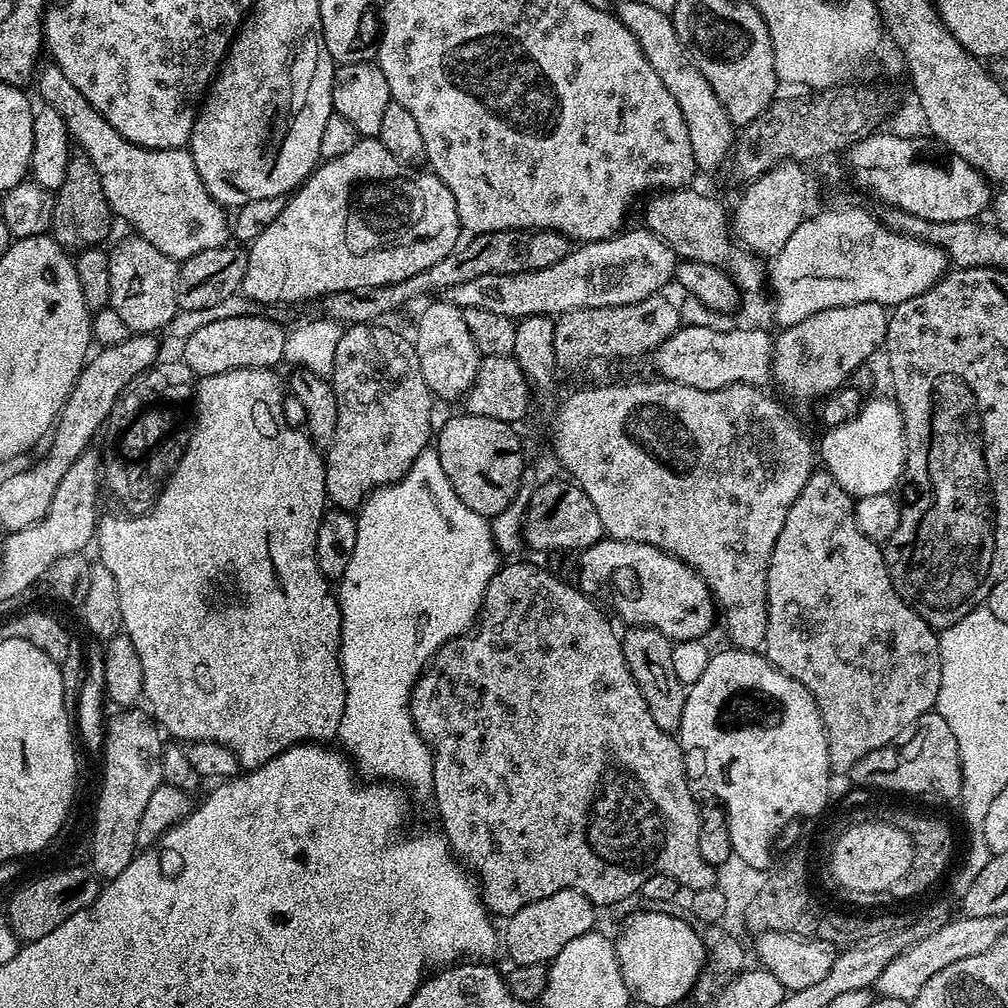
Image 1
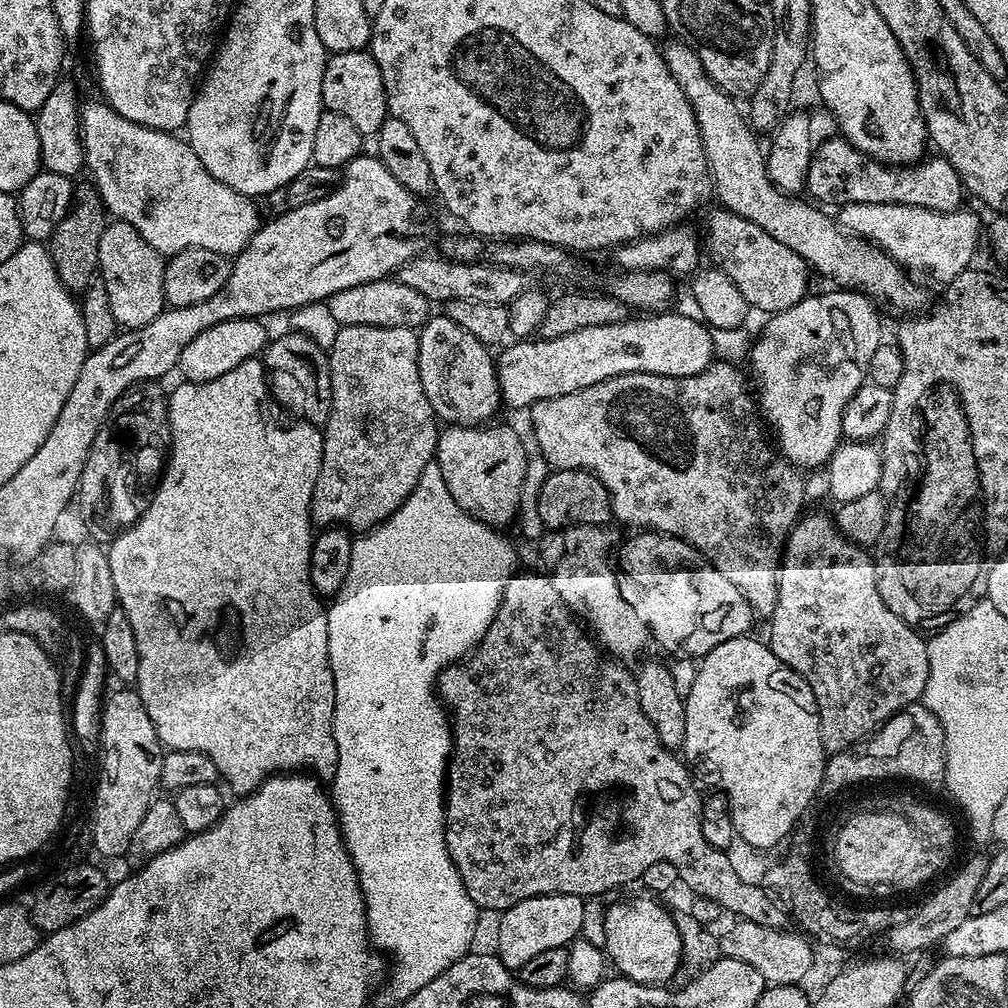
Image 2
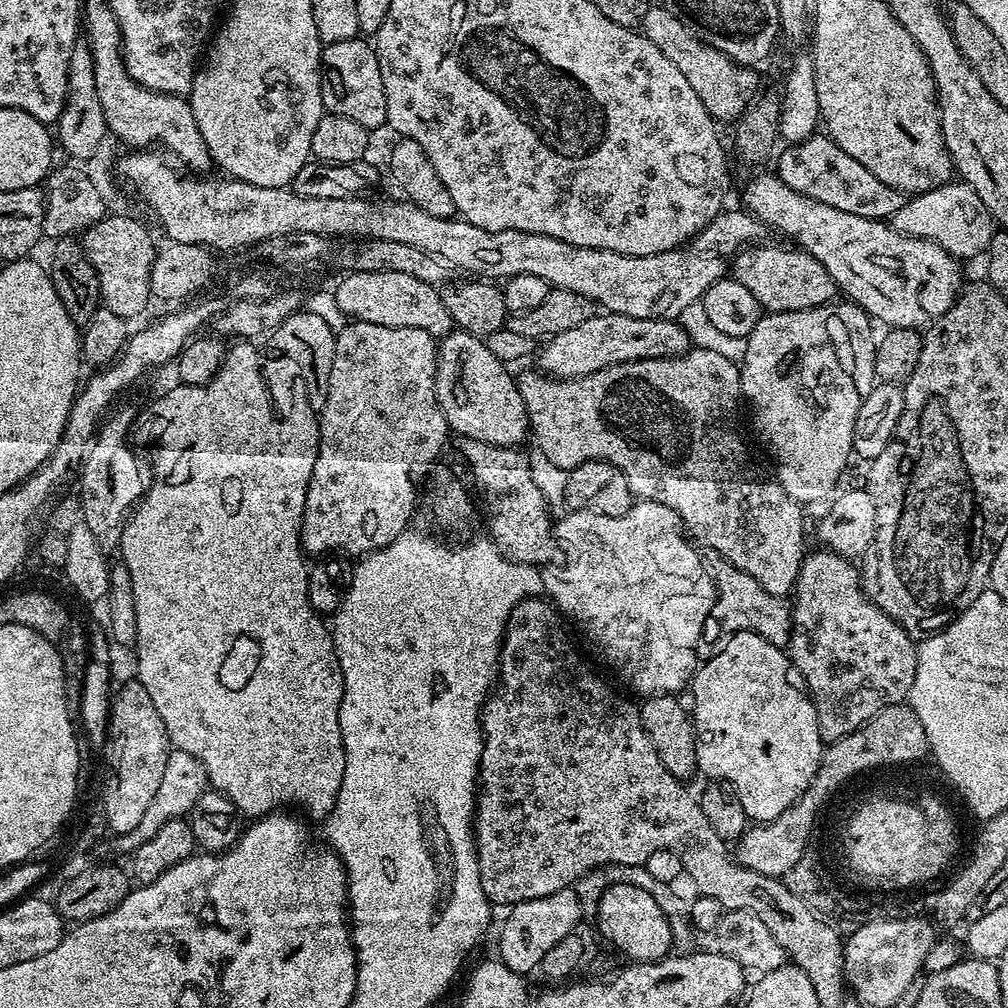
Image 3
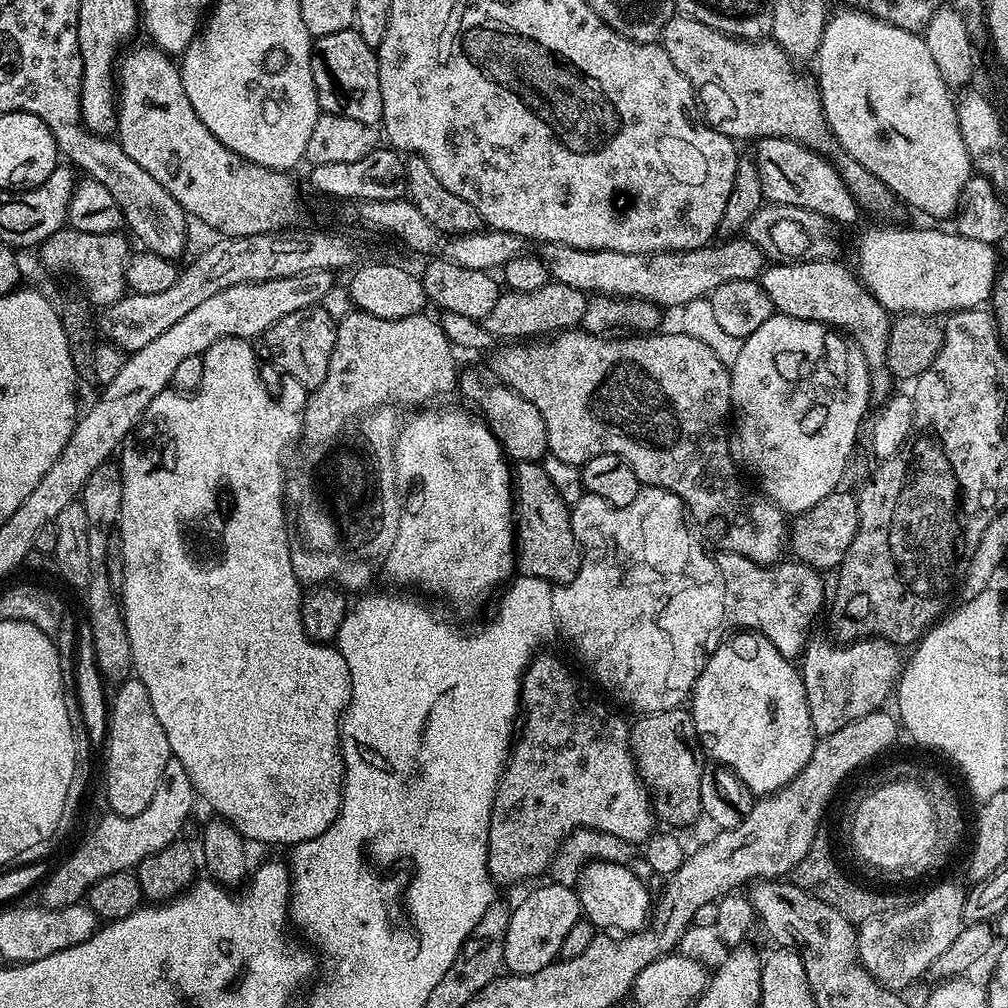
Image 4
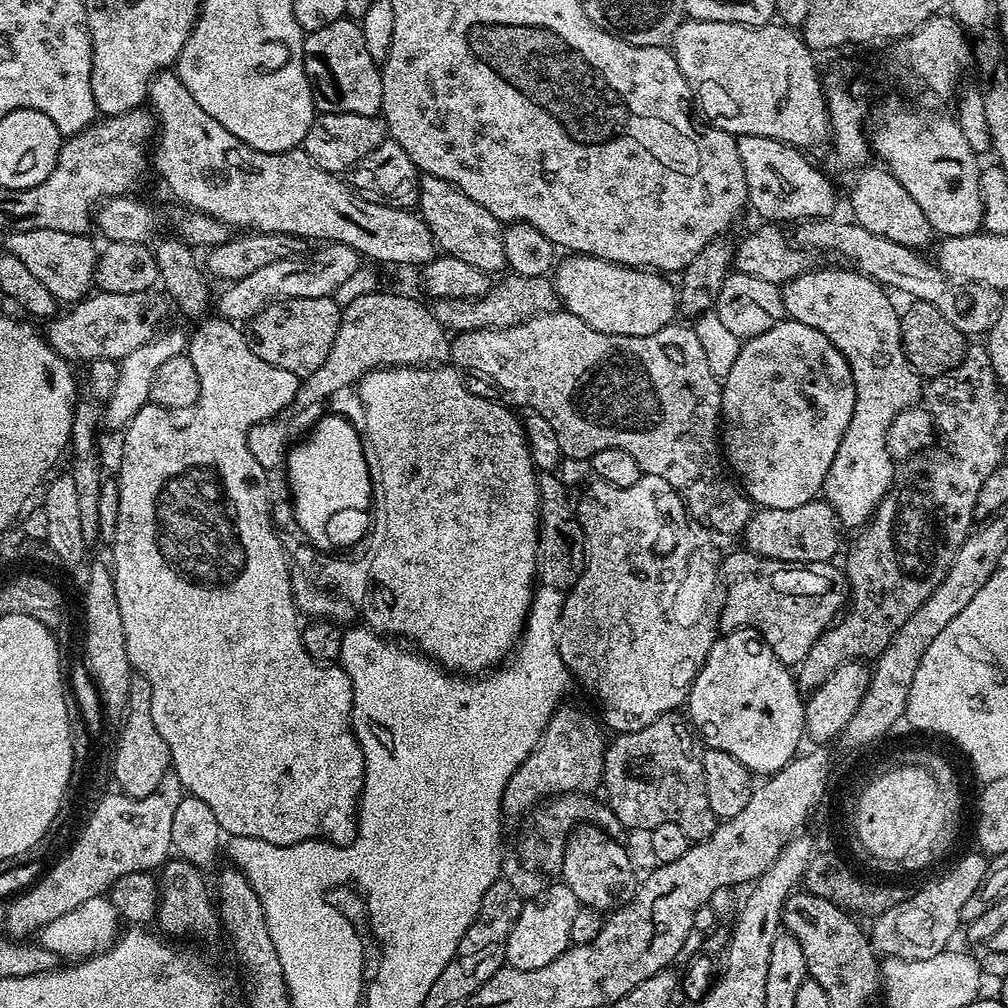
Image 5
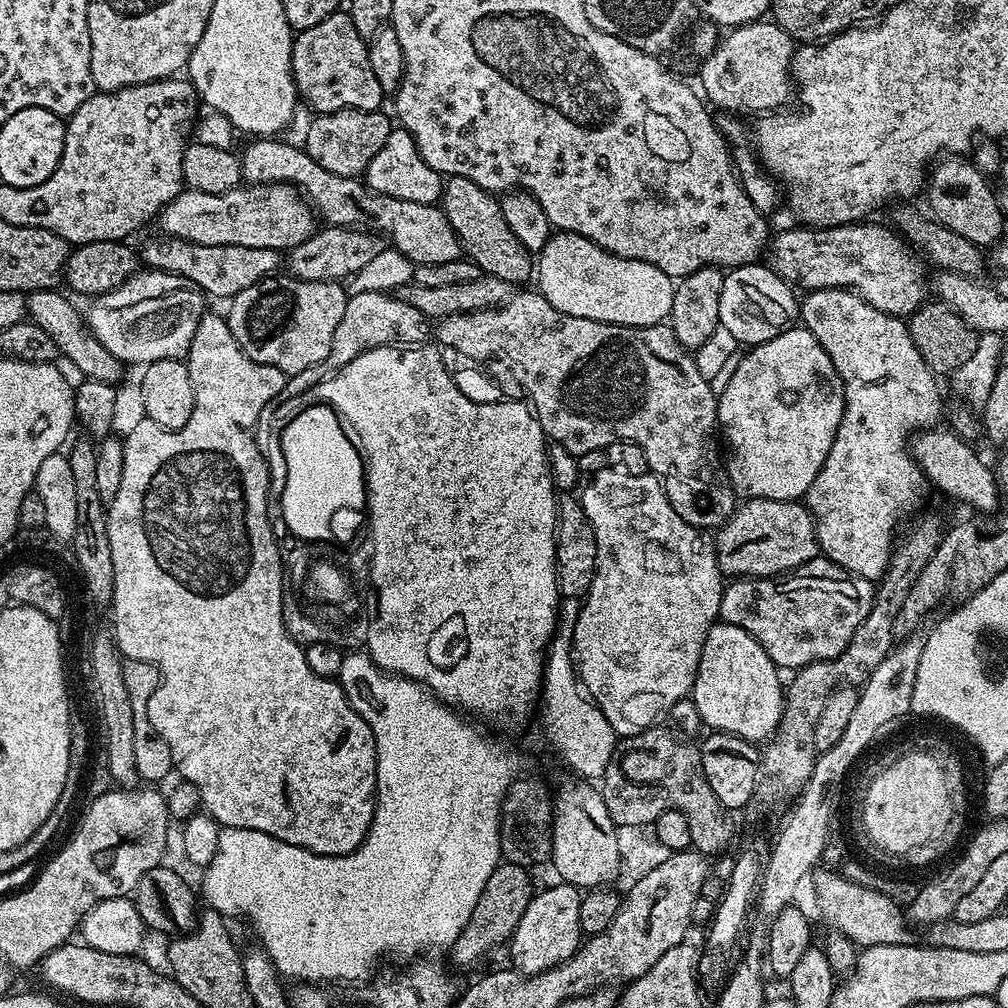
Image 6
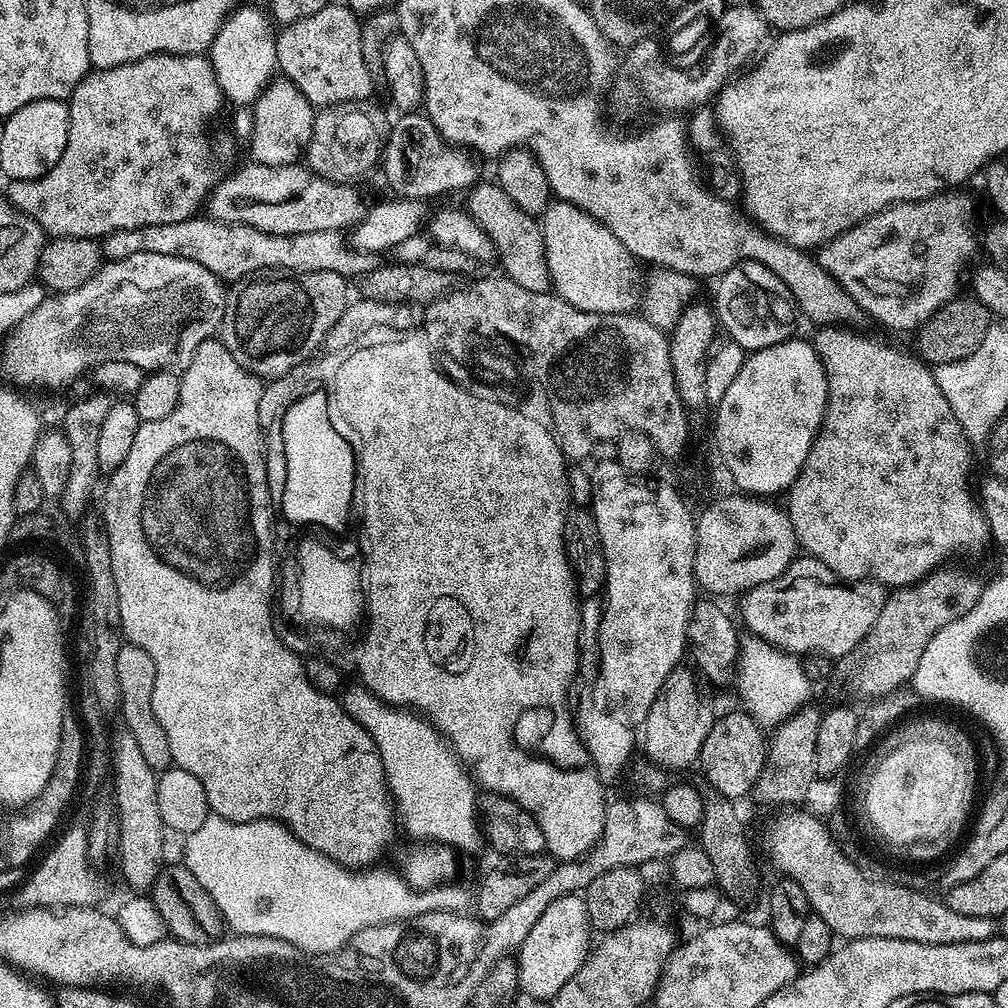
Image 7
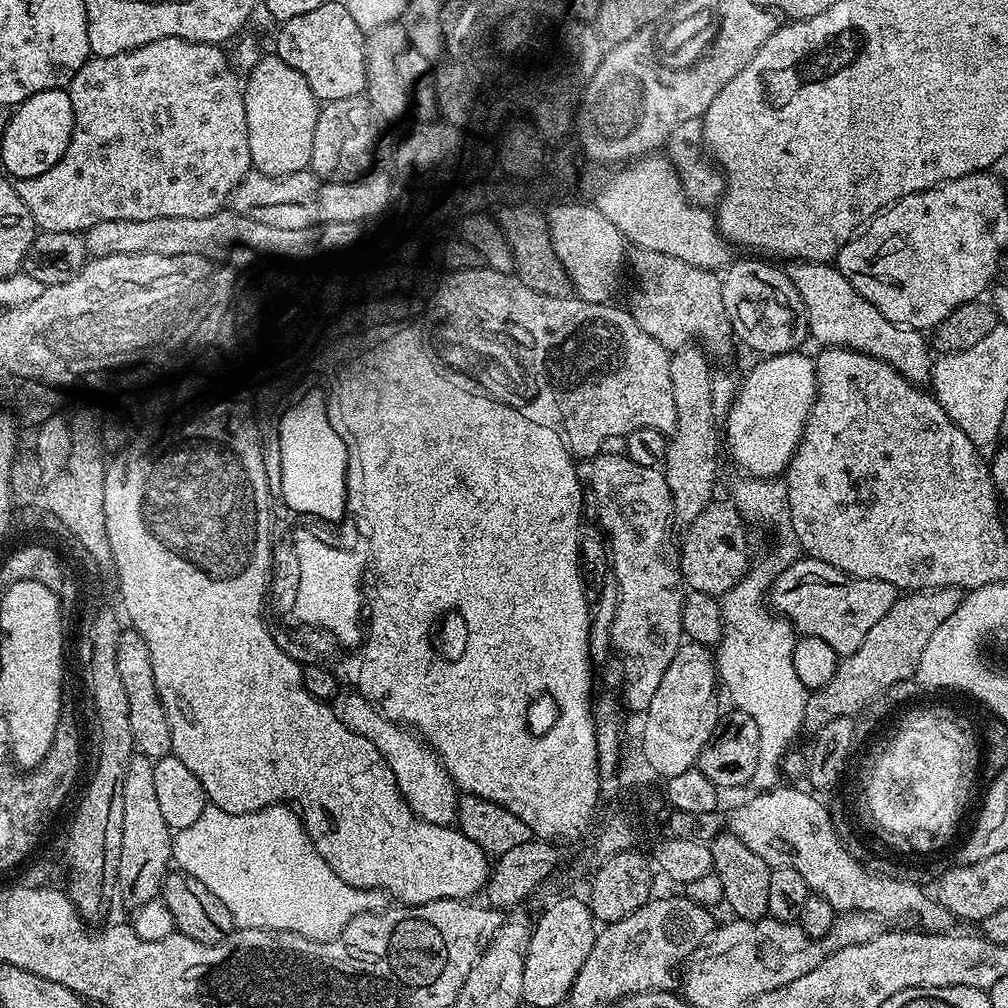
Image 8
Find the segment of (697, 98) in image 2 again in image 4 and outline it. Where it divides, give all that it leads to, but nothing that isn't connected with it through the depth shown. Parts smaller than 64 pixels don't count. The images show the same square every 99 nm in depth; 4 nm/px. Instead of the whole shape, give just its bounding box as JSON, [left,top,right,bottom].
[855,226,998,317]

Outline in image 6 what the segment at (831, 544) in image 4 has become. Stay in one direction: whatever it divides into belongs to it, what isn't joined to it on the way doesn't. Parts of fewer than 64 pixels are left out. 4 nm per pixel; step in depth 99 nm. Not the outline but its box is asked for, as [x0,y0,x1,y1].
[715,496,820,578]

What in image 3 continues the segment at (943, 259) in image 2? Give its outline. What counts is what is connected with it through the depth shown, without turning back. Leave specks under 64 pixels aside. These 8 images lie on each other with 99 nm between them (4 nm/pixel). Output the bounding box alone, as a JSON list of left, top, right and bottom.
[890,182,994,262]

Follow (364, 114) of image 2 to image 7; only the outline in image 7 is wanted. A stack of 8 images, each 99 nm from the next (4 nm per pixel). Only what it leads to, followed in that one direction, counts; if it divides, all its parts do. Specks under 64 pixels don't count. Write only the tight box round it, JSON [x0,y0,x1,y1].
[276,2,372,106]

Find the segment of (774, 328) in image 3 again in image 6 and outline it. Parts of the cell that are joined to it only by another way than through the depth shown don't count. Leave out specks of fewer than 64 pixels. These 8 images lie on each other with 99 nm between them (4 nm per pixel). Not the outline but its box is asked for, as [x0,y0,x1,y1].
[716,326,844,500]

